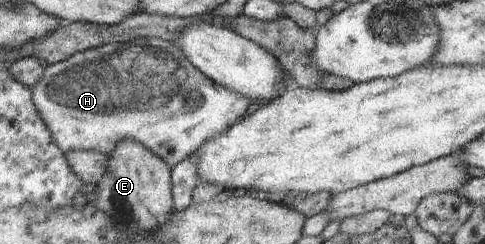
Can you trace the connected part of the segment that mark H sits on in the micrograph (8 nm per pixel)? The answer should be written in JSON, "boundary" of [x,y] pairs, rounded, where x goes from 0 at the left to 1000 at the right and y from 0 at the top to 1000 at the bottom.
{"boundary":[[[324,156],[221,180],[103,262],[74,348],[62,357],[62,381],[87,504],[130,627],[173,611],[223,639],[247,578],[272,570],[301,594],[301,611],[330,643],[351,697],[396,635],[416,586],[458,545],[466,520],[478,520],[507,467],[520,422],[507,389],[478,381],[429,324],[384,250],[371,193]]]}

